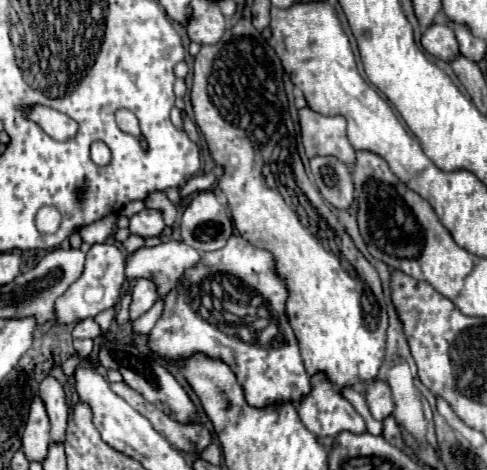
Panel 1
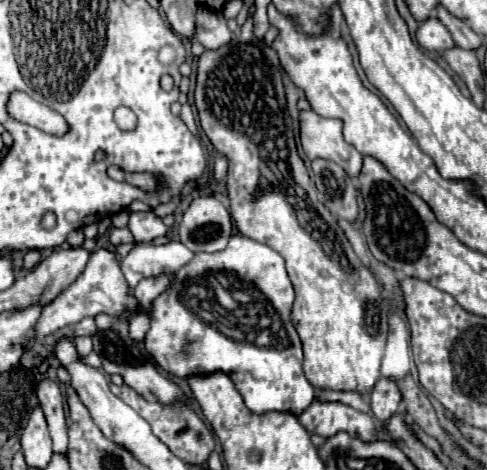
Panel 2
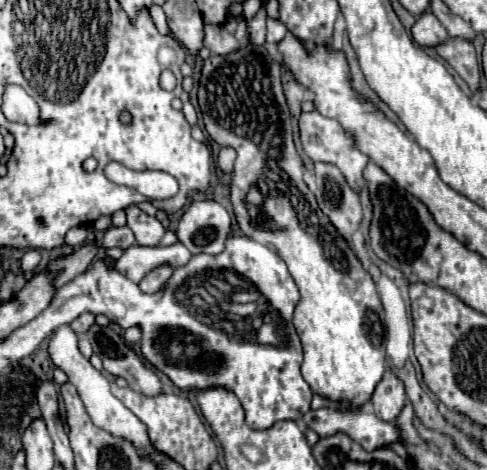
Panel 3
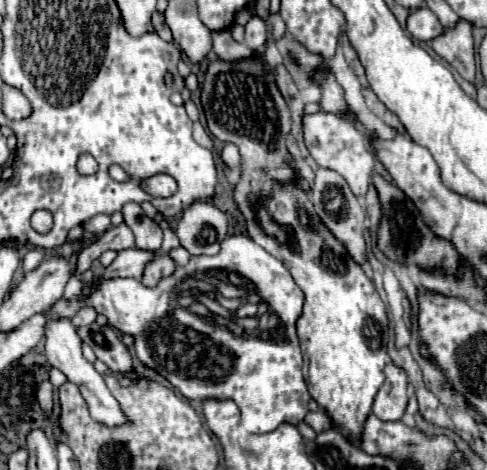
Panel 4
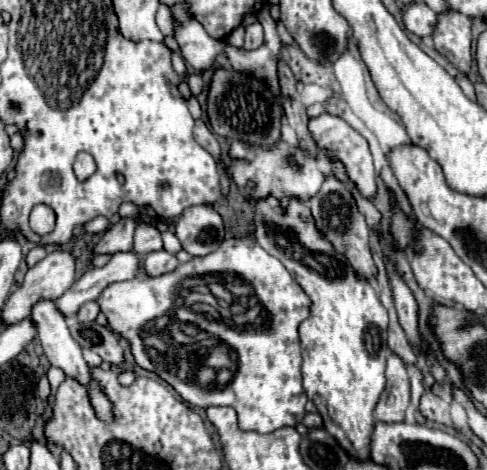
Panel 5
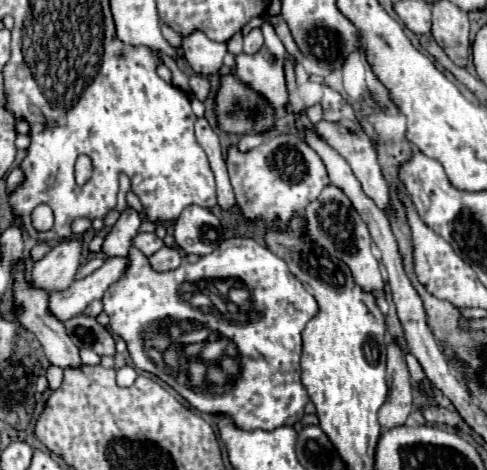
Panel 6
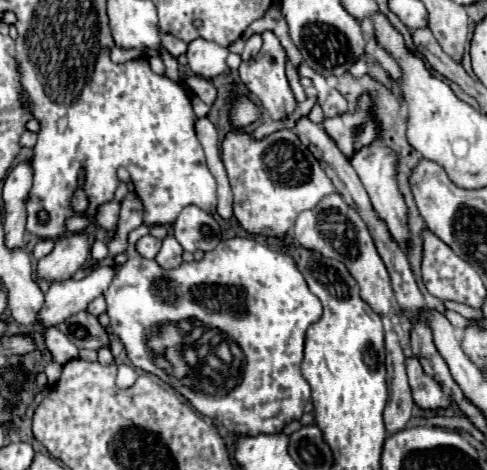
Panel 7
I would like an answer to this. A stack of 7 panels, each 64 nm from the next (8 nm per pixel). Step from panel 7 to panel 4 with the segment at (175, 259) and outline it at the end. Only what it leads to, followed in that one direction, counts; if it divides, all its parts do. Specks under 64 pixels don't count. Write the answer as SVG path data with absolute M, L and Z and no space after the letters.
M158 254L144 270L144 276L142 276L142 284L144 286L156 286L162 278L170 276L174 272L174 260L166 254Z

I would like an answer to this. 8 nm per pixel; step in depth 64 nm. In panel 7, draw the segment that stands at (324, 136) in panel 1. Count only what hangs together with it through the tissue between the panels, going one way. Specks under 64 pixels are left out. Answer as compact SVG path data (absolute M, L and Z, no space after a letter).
M368 144L360 150L356 150L350 158L352 168L356 170L358 178L362 180L374 210L378 212L378 216L388 224L388 230L392 232L394 240L404 248L406 240L408 240L408 228L406 228L406 204L404 198L398 190L398 182L396 182L396 152L378 144Z

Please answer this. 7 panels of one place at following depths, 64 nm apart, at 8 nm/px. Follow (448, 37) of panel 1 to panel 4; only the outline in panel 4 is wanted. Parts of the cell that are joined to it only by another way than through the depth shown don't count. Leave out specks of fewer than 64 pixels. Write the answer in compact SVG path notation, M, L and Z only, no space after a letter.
M418 8L408 18L408 32L420 42L428 42L444 34L444 26L440 24L440 20L436 20L436 14L432 10Z

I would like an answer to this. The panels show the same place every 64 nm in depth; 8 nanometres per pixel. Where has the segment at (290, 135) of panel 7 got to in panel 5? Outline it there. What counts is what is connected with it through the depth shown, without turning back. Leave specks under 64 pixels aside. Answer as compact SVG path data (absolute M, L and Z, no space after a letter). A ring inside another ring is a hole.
M280 140L280 144L276 144L270 150L264 148L256 150L252 160L234 160L230 164L230 176L242 190L250 194L250 202L274 194L282 204L288 204L290 198L300 198L300 200L312 198L320 190L320 184L324 180L324 174L318 168L318 158L306 156L302 148L292 148L284 140ZM250 180L256 182L256 188L248 188Z

